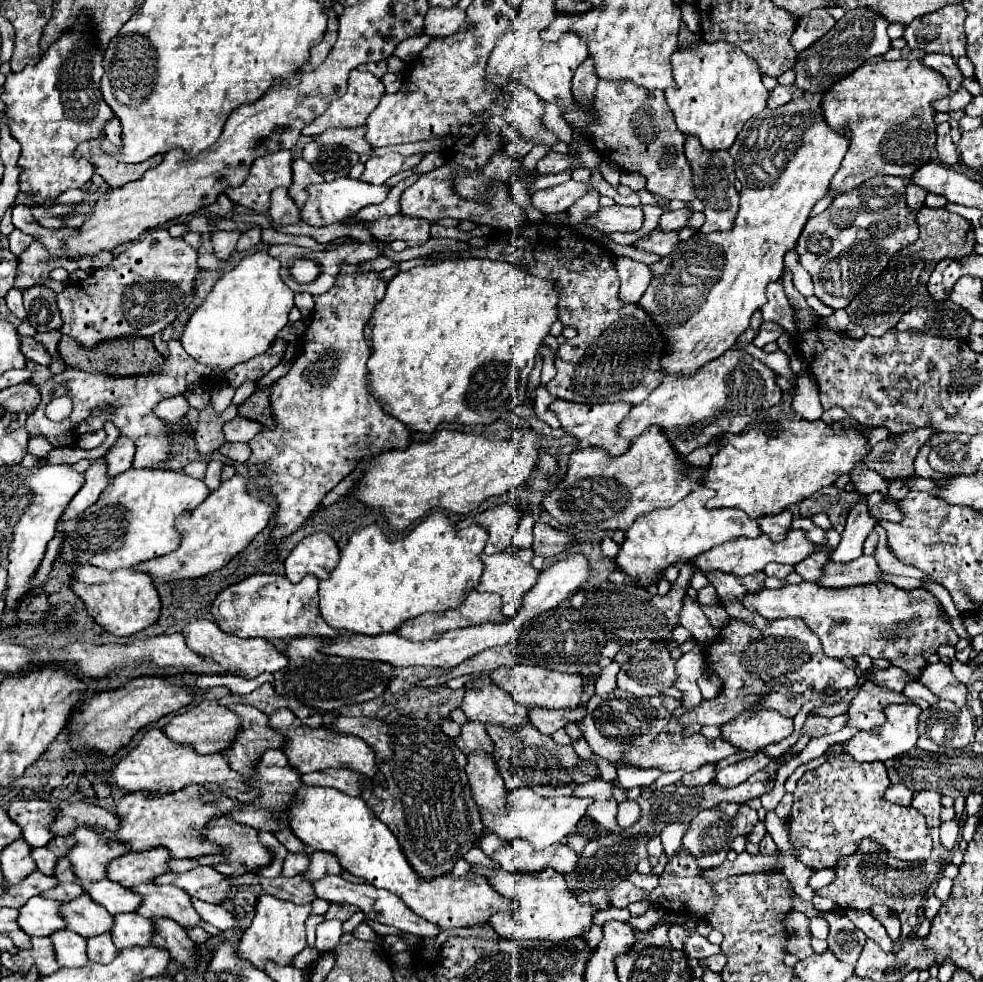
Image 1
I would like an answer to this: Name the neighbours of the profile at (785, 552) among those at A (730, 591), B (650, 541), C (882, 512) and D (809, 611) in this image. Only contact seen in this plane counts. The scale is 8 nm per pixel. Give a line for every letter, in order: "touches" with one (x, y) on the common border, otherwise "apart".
A: touches (733, 573)
B: touches (723, 543)
C: apart
D: apart

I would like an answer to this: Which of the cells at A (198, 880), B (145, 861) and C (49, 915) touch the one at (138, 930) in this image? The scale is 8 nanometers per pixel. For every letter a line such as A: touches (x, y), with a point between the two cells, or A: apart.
A: apart
B: apart
C: apart

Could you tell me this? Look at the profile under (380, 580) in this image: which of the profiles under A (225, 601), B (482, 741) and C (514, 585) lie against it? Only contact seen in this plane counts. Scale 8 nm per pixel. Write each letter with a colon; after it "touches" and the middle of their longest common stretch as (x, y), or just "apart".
A: touches (322, 614)
B: apart
C: touches (482, 570)

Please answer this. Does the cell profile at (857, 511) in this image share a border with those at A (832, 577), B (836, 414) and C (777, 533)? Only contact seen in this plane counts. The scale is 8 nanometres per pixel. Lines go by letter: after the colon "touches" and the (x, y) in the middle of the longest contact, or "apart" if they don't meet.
A: touches (844, 563)
B: apart
C: apart

